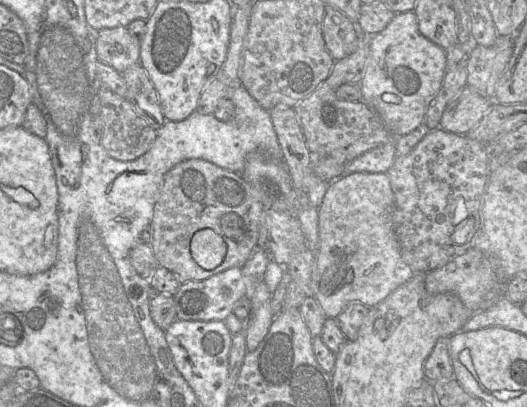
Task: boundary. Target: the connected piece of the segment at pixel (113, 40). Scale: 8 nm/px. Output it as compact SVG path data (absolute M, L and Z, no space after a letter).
M127 27L102 29L96 33L95 43L98 60L119 73L139 63L140 39L131 35Z

